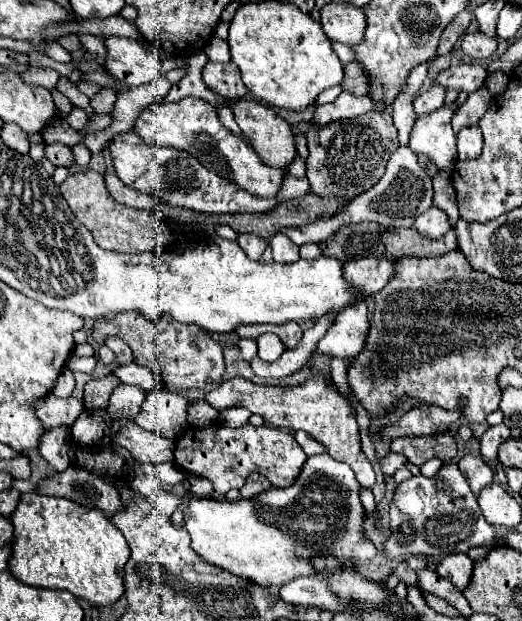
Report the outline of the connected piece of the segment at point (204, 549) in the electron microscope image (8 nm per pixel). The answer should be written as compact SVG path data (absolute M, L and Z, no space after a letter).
M315 454L303 464L297 480L287 488L267 488L255 498L239 498L229 502L225 498L199 496L189 502L185 514L185 530L191 536L191 548L209 564L215 564L231 574L251 580L265 588L281 588L299 576L315 576L311 564L313 556L337 556L351 562L369 562L379 550L365 534L367 512L359 500L361 484L355 480L349 464L343 464L329 454Z

